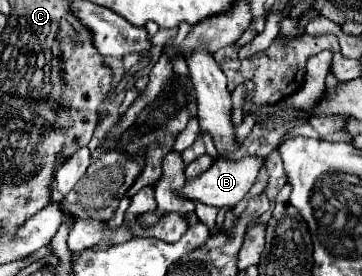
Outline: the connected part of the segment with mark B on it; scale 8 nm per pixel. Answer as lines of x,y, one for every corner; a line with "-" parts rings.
245,156
243,160
237,160
237,162
219,158
211,164
209,170
201,172
197,178
187,178
183,188
179,188
175,194
185,200
197,200
197,202
203,202
203,204
215,206
215,208
233,208
253,186
261,164
263,164
263,160
255,160
251,156

